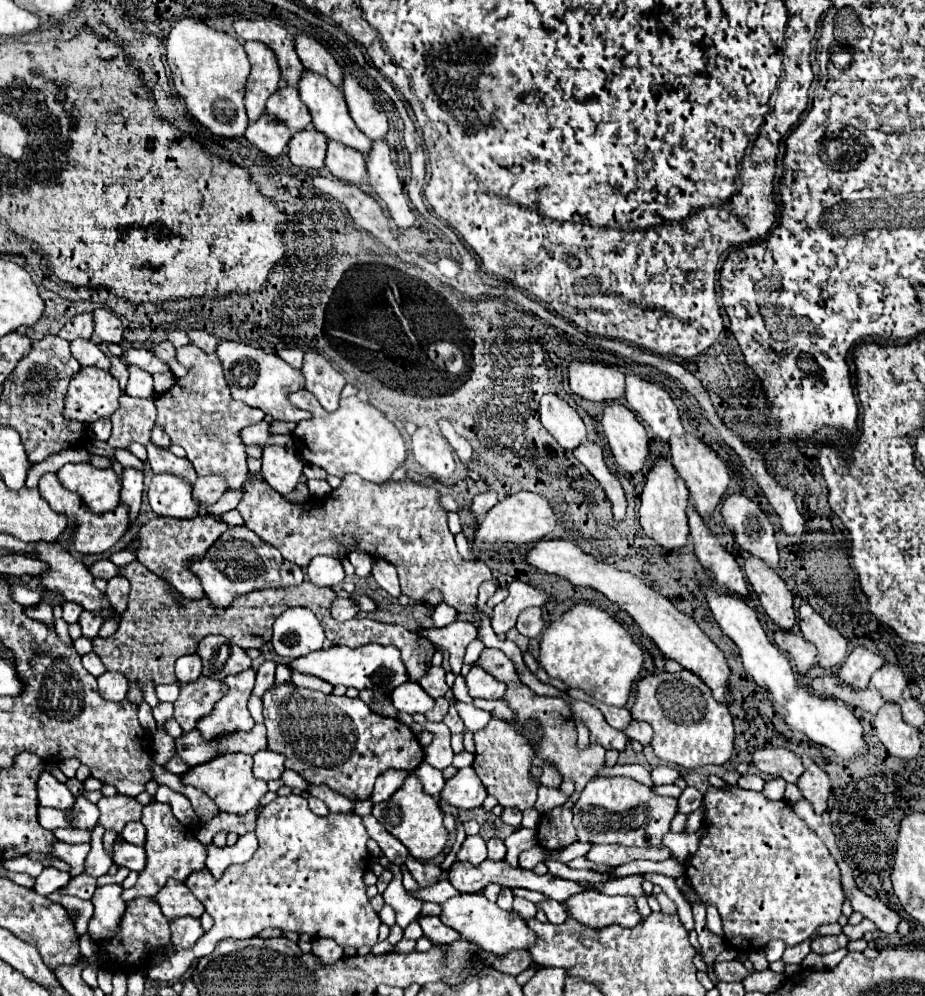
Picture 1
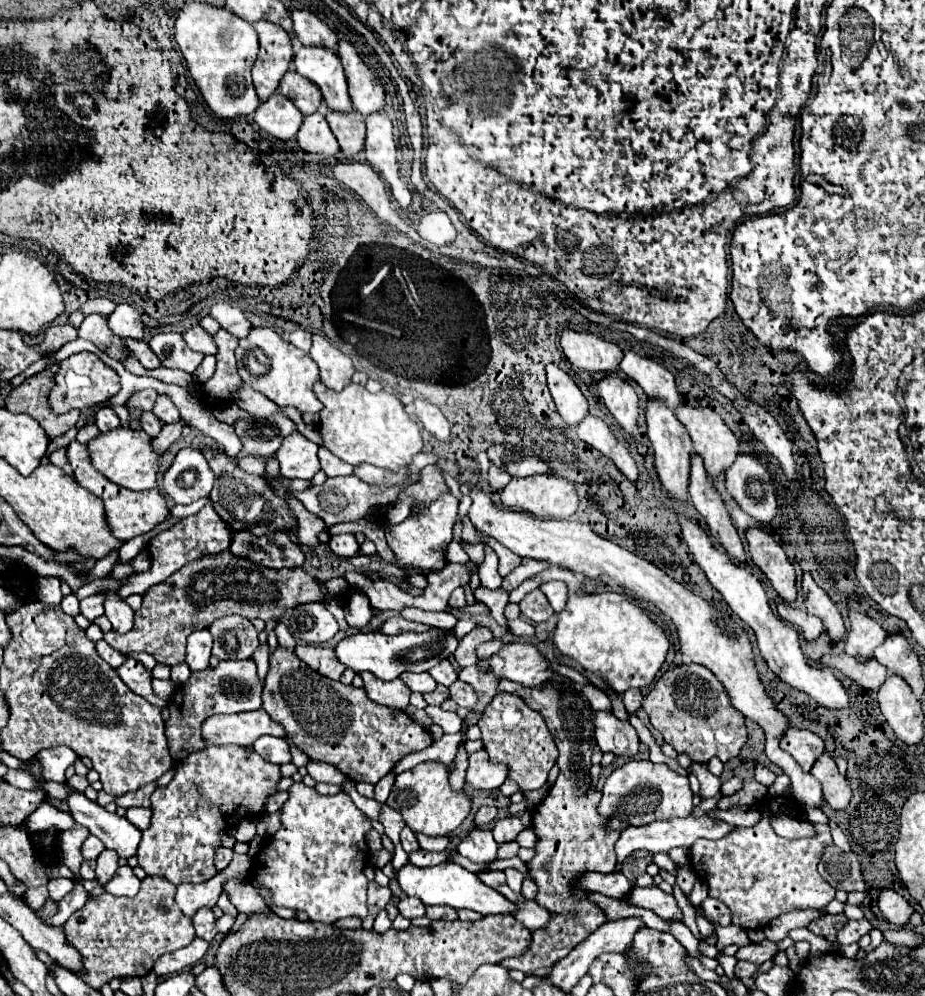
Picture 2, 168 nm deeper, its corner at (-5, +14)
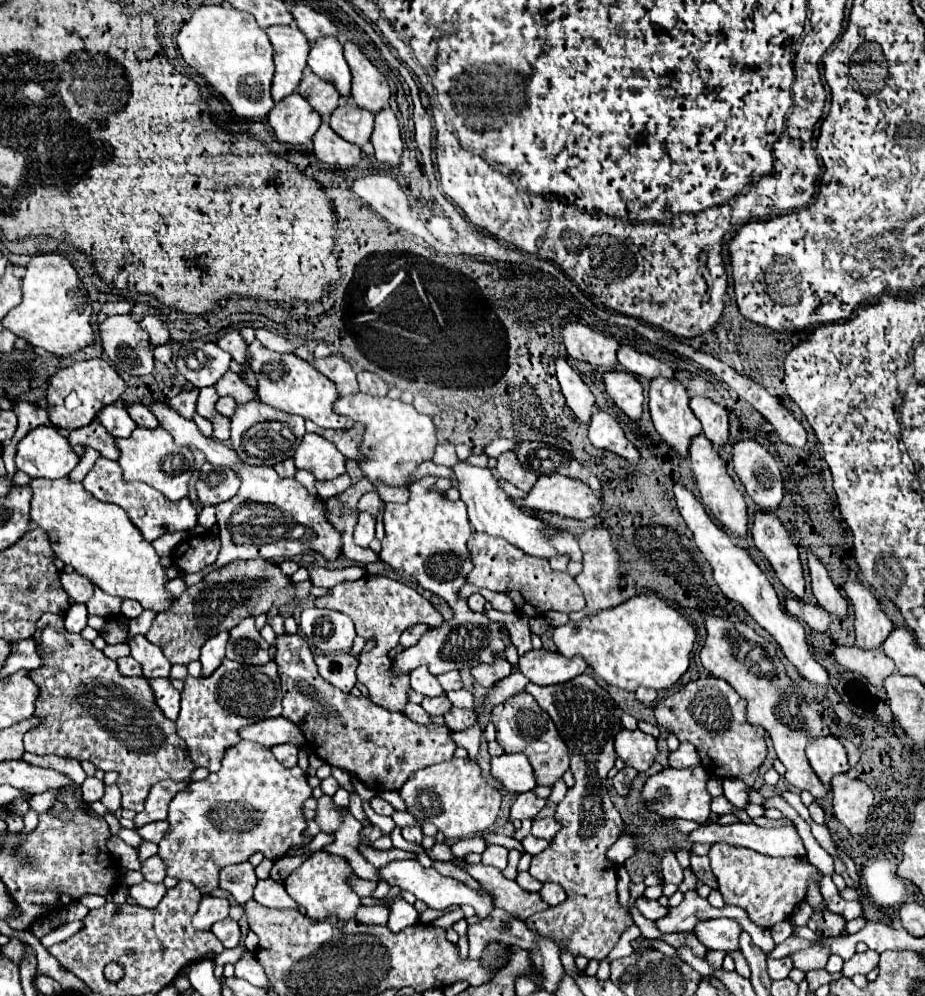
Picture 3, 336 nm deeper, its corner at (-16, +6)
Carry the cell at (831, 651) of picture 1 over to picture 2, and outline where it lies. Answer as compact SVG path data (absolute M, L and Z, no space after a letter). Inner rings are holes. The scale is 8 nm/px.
M803 572L801 584L803 584L807 612L813 614L813 616L819 616L823 620L825 630L831 636L831 640L839 642L841 636L845 634L845 626L843 626L843 616L839 614L837 606L831 602L827 592L815 584L815 580L811 578L809 572Z

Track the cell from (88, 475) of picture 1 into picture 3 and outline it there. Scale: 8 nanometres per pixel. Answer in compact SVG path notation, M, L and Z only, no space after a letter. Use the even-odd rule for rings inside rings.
M136 428L130 438L116 438L116 448L120 450L118 464L122 468L124 482L144 482L156 490L160 490L168 500L180 500L188 494L188 480L194 468L192 452L184 446L178 446L168 432L162 428L144 430Z

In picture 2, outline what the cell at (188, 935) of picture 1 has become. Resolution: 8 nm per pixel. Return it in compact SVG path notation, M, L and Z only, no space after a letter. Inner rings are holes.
M201 908L193 916L193 926L197 930L197 936L203 938L203 940L207 940L207 942L211 942L215 938L215 934L217 934L215 922L217 922L217 918L215 918L215 914L213 914L211 908Z

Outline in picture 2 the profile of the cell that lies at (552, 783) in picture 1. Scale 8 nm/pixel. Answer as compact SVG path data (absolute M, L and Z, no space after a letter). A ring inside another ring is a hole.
M501 680L499 688L503 692L513 692L525 698L533 710L541 712L545 718L557 750L557 766L559 766L559 778L551 786L551 794L533 810L533 832L537 836L535 844L535 856L527 862L527 870L531 880L539 886L537 902L543 904L551 914L557 914L549 926L543 926L541 930L531 932L531 944L529 950L521 958L507 958L501 962L507 970L521 970L525 974L537 974L545 976L549 968L565 958L579 942L583 942L589 934L593 934L601 924L605 924L607 916L605 912L587 898L575 898L577 890L577 878L581 878L587 872L601 872L609 874L615 868L615 850L613 844L621 836L621 830L609 830L609 820L601 814L597 814L597 806L601 802L601 792L597 792L591 786L591 754L589 750L589 738L593 738L593 708L583 696L581 686L571 686L565 682L551 680L549 686L541 688L525 688L517 682Z

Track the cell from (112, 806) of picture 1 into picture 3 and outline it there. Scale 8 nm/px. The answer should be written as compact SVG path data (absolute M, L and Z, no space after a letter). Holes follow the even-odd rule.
M164 780L152 786L148 798L146 798L146 806L142 812L136 814L134 822L136 828L148 824L148 822L156 822L156 820L166 820L168 814L168 802L176 796L176 792L184 790L184 786L188 786L188 782L174 782L174 780Z

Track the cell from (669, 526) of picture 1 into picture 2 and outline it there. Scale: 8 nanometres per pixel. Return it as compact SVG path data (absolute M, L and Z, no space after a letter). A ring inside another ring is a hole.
M651 398L647 408L645 408L645 420L647 420L647 438L651 440L651 446L655 450L655 470L659 474L659 480L663 484L663 490L673 498L673 500L685 500L687 498L687 484L689 484L689 450L691 438L685 426L677 420L675 412L665 406L659 398Z

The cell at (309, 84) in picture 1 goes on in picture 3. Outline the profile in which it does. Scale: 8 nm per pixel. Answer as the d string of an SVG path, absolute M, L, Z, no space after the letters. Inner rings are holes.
M318 38L308 54L308 66L318 78L332 82L340 96L350 98L350 68L336 38Z

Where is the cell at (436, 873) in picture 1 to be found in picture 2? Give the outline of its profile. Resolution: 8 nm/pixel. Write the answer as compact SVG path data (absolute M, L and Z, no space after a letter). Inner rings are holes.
M405 826L401 830L401 846L405 852L413 852L413 850L419 850L419 844L417 844L417 838L413 834L413 830L409 830L409 826Z

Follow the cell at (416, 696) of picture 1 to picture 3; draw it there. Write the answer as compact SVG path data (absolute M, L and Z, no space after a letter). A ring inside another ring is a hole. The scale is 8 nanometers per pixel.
M420 666L420 668L412 670L412 674L410 674L410 684L412 684L412 688L414 688L416 692L420 692L420 694L424 694L424 696L442 696L442 694L444 694L440 682L436 680L436 676L432 676L432 674L428 672L426 666Z

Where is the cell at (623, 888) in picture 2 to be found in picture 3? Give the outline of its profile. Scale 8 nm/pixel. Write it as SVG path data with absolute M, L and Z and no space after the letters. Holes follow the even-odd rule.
M644 896L636 898L636 908L638 908L638 910L642 912L642 916L648 918L648 920L662 918L662 916L668 912L668 908L660 906L656 900L648 900L648 898L644 898Z

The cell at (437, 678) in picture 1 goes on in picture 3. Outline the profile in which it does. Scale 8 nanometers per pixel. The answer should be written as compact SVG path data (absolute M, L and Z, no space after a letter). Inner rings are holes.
M452 670L452 672L446 672L446 674L440 674L440 676L438 676L438 682L442 684L444 692L460 690L460 688L462 688L462 680L460 680L458 670Z

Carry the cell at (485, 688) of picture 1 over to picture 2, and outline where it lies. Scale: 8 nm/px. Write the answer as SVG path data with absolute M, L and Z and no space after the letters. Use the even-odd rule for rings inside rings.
M531 642L505 644L489 658L489 668L495 676L519 682L523 686L541 686L553 676L547 658Z

